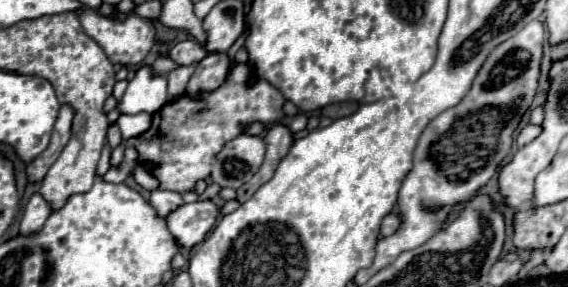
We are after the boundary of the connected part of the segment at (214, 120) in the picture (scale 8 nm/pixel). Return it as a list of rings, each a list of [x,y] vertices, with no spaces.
[[[235,64],[215,92],[199,92],[199,96],[181,94],[173,98],[153,114],[149,130],[123,140],[123,146],[135,146],[141,164],[153,164],[151,174],[159,180],[159,190],[193,192],[197,180],[205,180],[211,174],[211,160],[223,150],[227,140],[245,134],[245,128],[253,122],[275,124],[283,120],[283,94],[267,84],[267,80],[255,80],[251,84],[251,78],[249,64]]]

